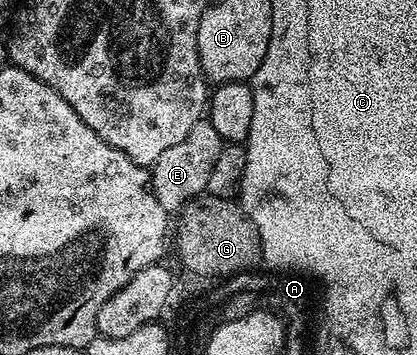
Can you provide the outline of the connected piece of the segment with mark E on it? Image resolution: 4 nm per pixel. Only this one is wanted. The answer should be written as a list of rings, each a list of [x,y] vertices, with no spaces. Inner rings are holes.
[[[202,120],[196,122],[191,132],[187,132],[187,136],[179,140],[179,144],[167,148],[167,152],[163,152],[163,156],[153,162],[151,181],[155,200],[159,200],[166,214],[176,215],[192,198],[206,193],[207,180],[211,180],[211,168],[215,168],[215,160],[219,160],[222,145],[219,132],[215,132],[209,121]]]

